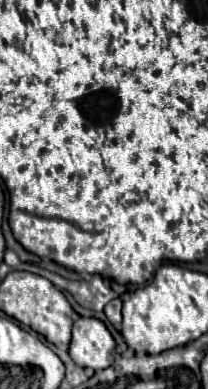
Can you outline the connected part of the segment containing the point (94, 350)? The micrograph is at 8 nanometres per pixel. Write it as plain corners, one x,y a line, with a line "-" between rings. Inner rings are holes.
79,318
73,324
69,354
77,366
103,370
113,364
115,340
97,318

